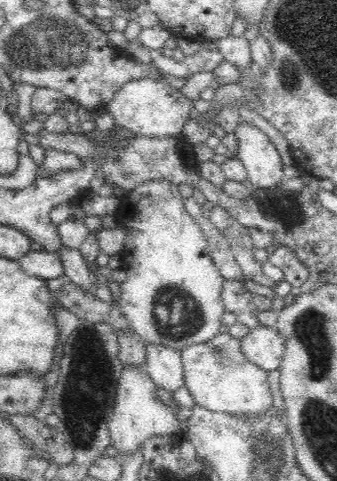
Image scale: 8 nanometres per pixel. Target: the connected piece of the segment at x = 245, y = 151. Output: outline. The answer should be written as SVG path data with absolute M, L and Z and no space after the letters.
M241 122L234 133L239 148L235 152L246 169L246 179L257 189L275 189L284 181L283 161L270 139L249 122Z

